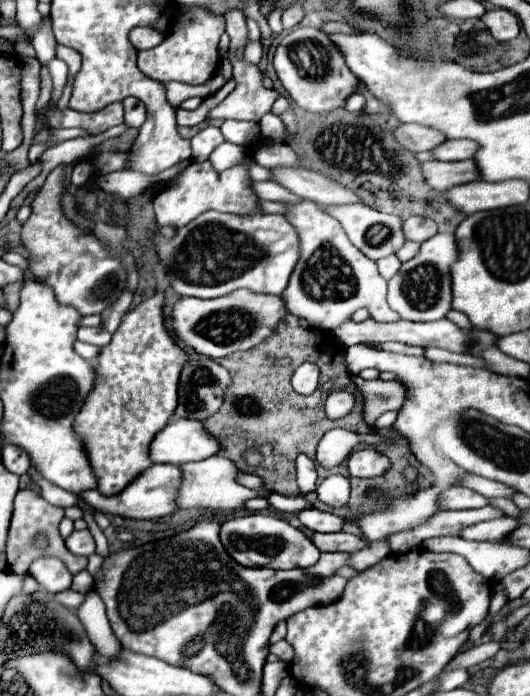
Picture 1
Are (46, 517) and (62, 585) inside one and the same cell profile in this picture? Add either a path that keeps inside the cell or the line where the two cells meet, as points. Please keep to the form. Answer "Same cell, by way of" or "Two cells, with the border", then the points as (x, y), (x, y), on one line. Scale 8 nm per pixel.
Two cells, with the border (28, 573), (30, 565), (36, 559), (50, 556), (61, 559), (66, 564), (66, 567), (70, 570), (70, 573), (73, 575)

